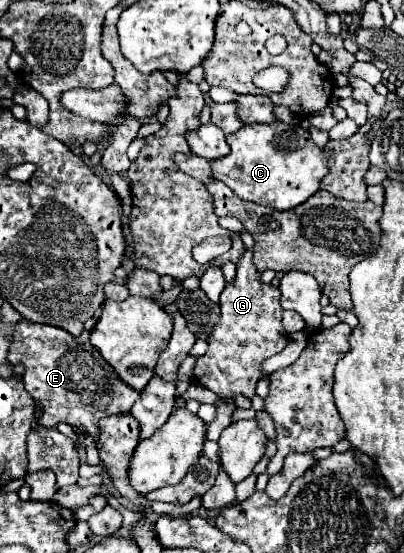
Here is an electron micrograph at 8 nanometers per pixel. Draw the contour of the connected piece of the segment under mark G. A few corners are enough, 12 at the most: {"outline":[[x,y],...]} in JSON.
{"outline":[[252,253],[220,295],[220,321],[194,379],[228,403],[208,425],[218,441],[236,395],[254,397],[260,365],[280,353],[280,291]]}

